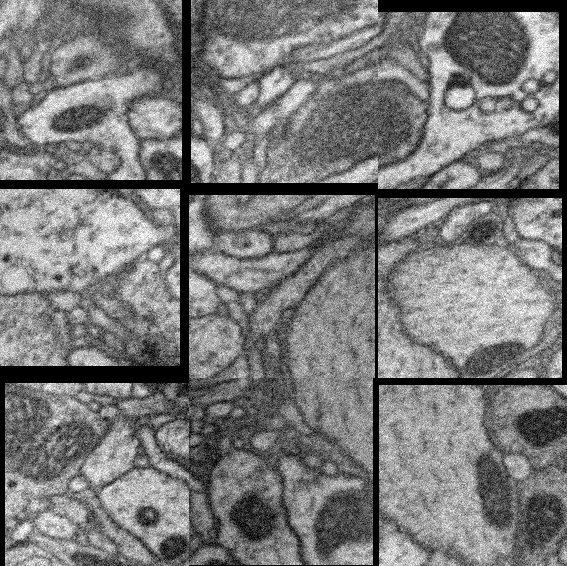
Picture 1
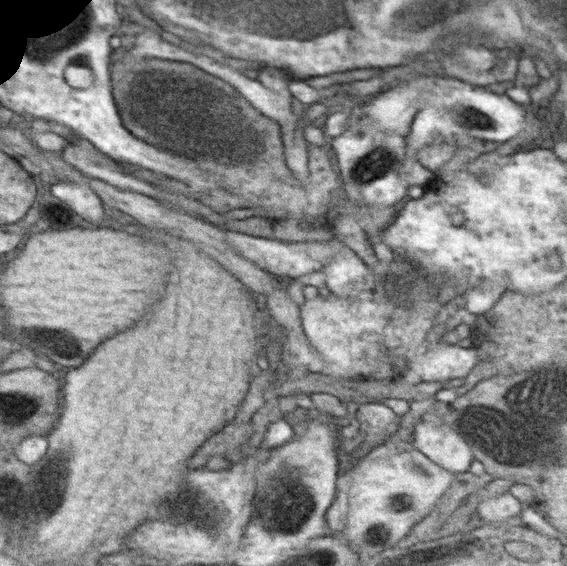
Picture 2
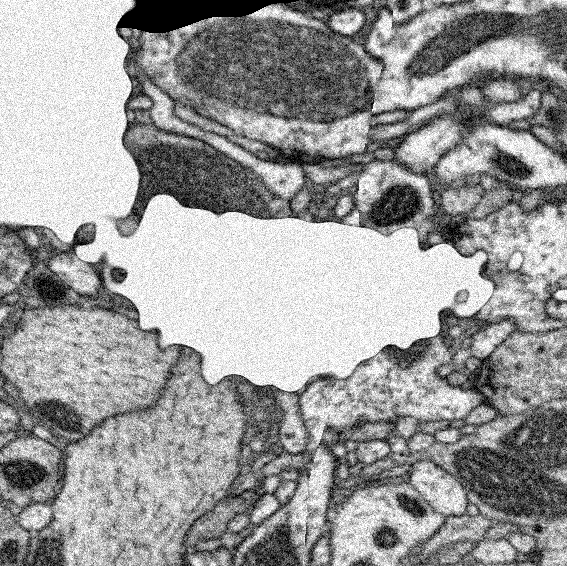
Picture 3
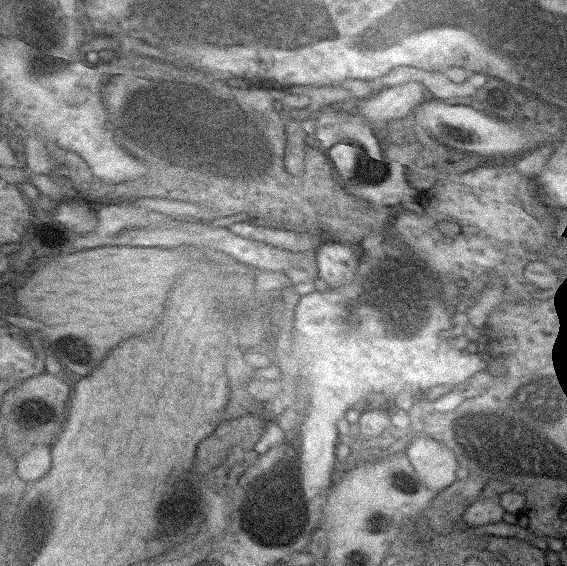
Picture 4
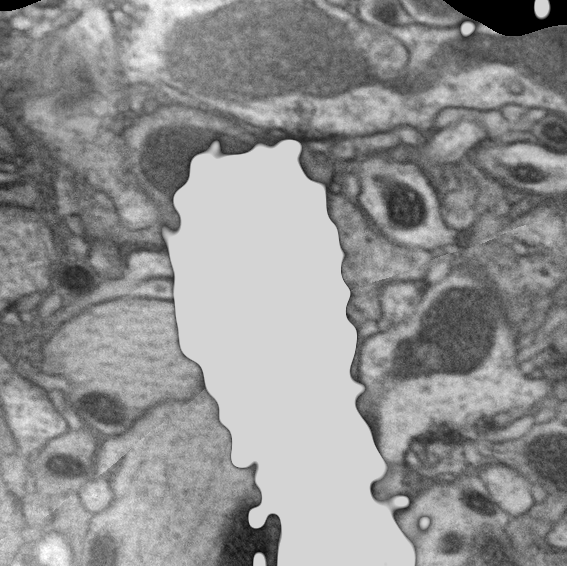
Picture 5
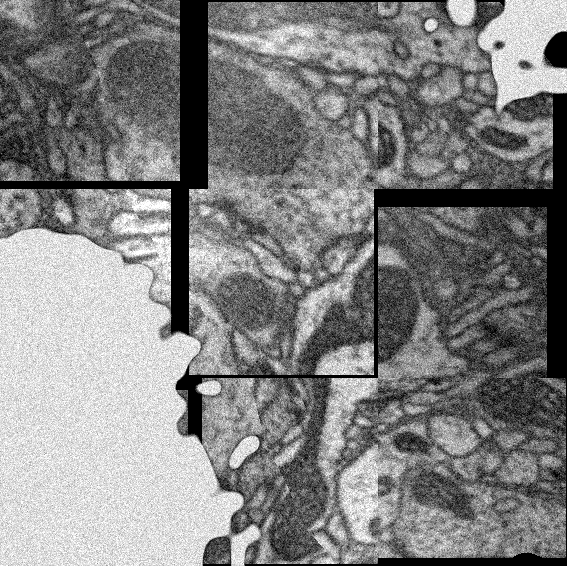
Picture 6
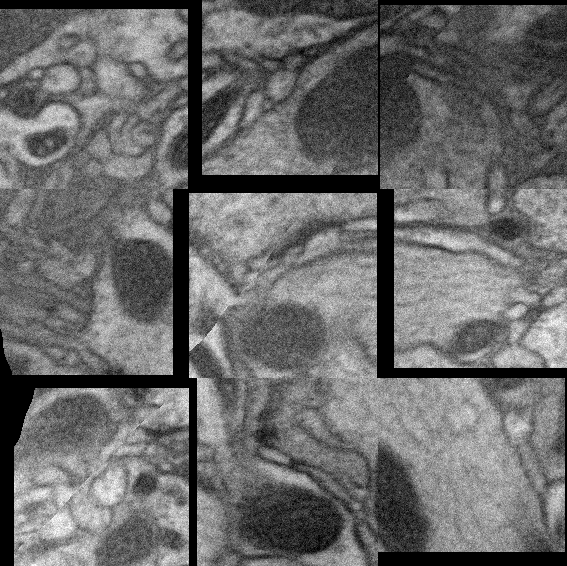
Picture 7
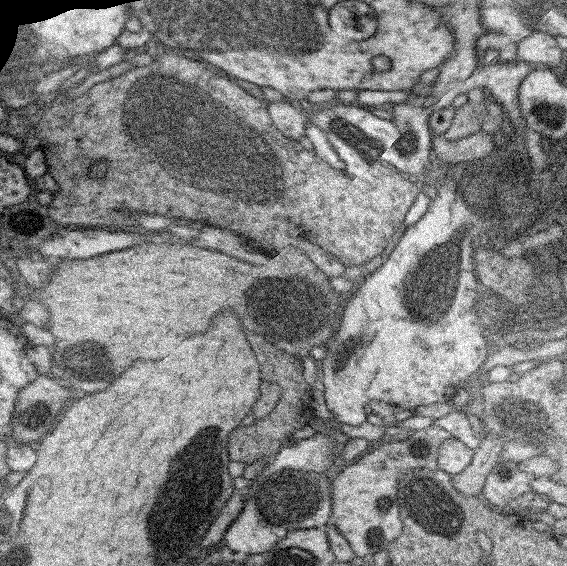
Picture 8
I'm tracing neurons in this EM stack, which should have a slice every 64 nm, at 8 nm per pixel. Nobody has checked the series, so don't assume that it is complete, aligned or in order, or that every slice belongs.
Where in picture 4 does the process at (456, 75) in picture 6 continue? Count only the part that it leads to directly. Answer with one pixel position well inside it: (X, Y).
(392, 105)

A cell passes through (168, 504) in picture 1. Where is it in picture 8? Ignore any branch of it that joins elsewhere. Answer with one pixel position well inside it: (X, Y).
(366, 508)

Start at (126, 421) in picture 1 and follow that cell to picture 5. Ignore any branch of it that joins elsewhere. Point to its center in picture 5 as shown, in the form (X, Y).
(509, 489)

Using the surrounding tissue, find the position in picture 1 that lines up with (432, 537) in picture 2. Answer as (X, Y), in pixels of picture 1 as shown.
(124, 552)

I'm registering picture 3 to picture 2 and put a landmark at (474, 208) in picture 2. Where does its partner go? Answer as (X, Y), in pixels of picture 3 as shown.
(494, 258)

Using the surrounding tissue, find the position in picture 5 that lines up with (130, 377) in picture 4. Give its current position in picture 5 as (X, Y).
(194, 422)

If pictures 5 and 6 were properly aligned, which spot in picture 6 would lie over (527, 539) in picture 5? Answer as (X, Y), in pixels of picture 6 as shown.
(475, 477)

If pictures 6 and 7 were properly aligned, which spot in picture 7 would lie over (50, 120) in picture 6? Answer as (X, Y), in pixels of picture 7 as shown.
(497, 132)

